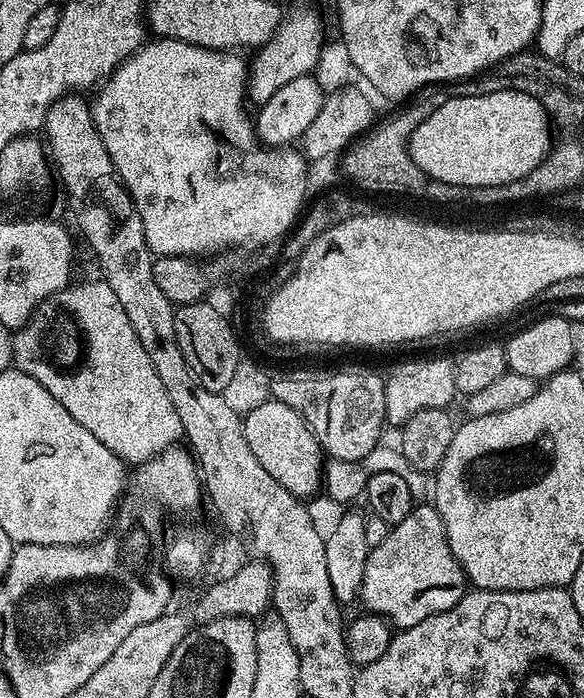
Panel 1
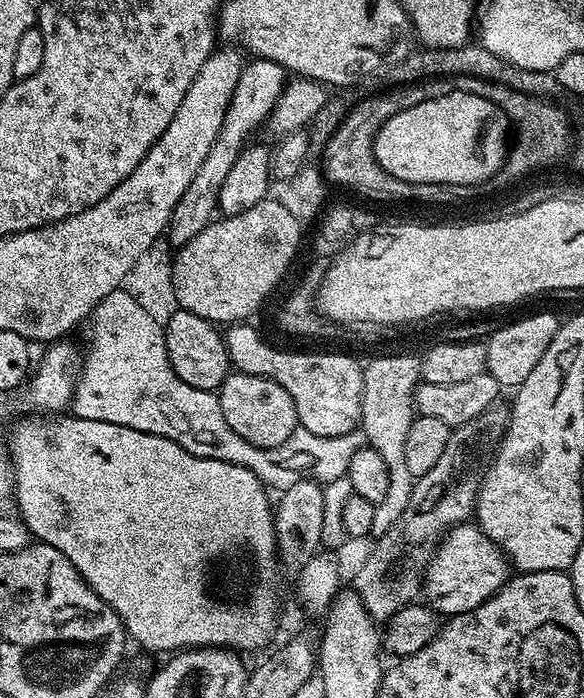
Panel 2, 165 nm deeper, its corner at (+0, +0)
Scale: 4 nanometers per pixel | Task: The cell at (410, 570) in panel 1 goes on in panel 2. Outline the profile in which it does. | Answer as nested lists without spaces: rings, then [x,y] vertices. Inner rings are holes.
[[[465,522],[452,529],[441,539],[438,545],[438,554],[433,555],[432,563],[426,569],[426,596],[432,599],[431,607],[441,617],[457,616],[482,606],[482,602],[489,600],[509,579],[510,564],[498,545],[475,523]]]

